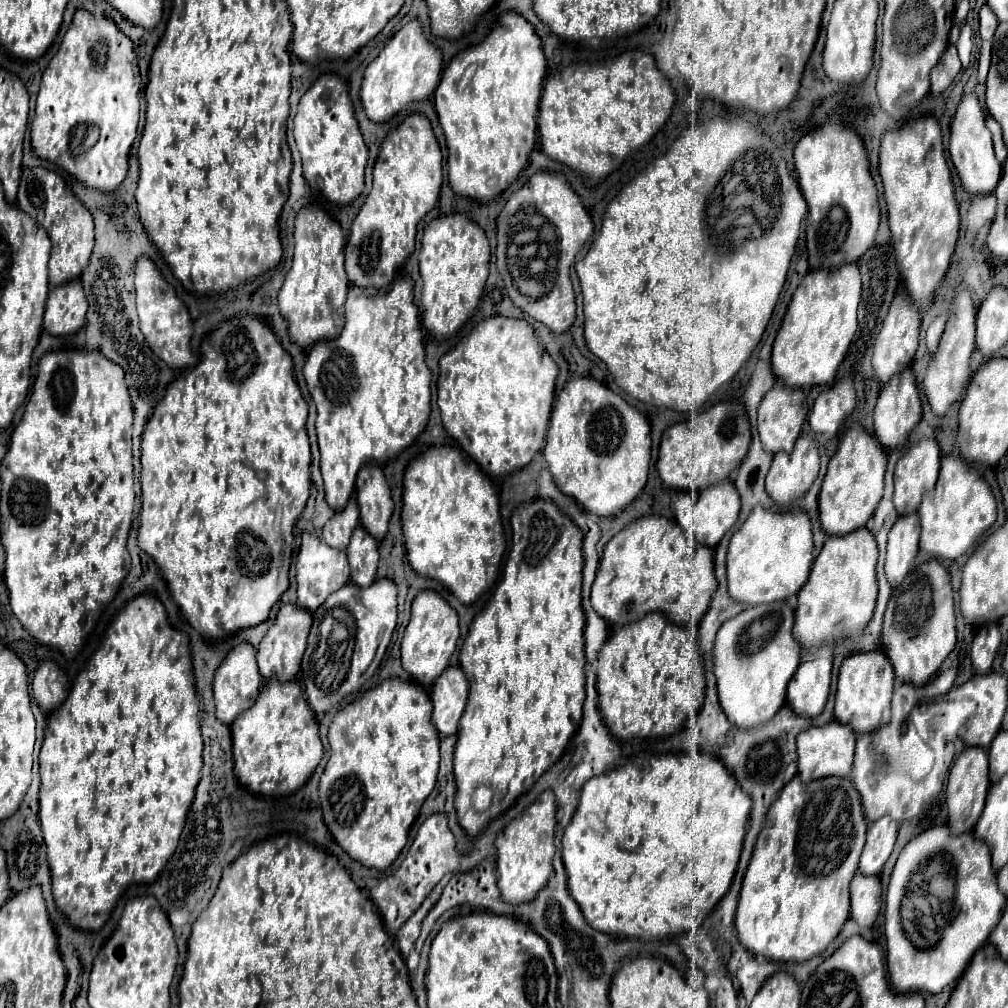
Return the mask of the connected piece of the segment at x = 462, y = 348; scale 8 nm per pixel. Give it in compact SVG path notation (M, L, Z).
M503 315L483 319L439 361L437 405L441 409L443 425L487 475L507 475L519 471L531 463L533 455L545 443L545 431L555 397L555 379L557 365L541 347L535 329L527 321Z

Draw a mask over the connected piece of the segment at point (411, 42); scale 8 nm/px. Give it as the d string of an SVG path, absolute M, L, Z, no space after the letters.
M411 19L403 29L399 29L383 47L383 51L369 63L363 75L361 101L365 113L371 121L387 121L397 111L407 107L411 101L427 99L439 85L443 71L441 49L435 47L423 33L421 23Z

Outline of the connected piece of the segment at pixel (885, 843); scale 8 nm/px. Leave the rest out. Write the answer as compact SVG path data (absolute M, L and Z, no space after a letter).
M881 817L879 821L873 823L867 831L867 843L859 861L859 871L863 875L879 875L885 861L889 859L895 837L897 837L897 821L891 817Z

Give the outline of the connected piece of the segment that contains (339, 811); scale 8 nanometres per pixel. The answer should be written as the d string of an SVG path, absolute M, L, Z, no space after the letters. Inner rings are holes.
M389 677L337 711L329 725L329 745L331 757L319 781L325 825L351 859L383 871L405 847L407 831L437 781L439 733L431 723L431 699L421 685Z

